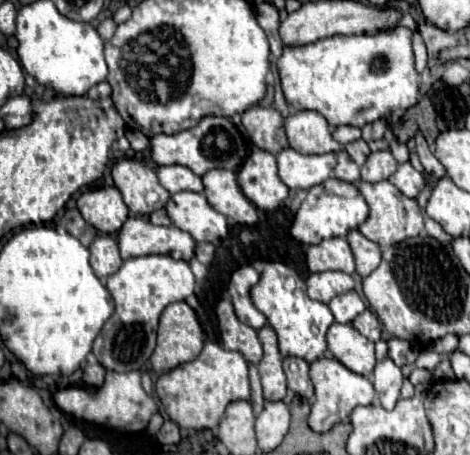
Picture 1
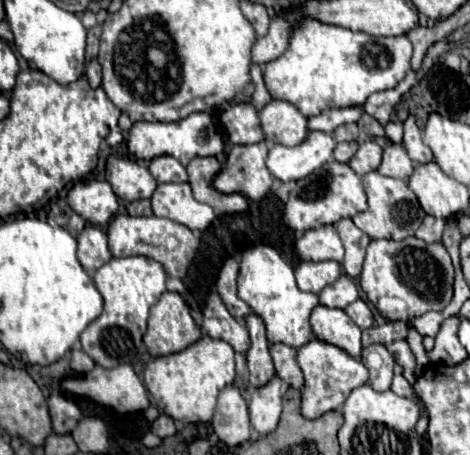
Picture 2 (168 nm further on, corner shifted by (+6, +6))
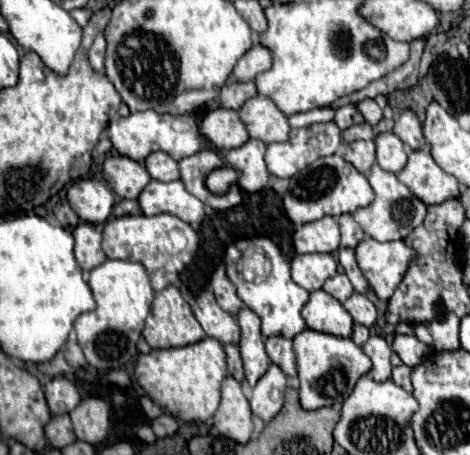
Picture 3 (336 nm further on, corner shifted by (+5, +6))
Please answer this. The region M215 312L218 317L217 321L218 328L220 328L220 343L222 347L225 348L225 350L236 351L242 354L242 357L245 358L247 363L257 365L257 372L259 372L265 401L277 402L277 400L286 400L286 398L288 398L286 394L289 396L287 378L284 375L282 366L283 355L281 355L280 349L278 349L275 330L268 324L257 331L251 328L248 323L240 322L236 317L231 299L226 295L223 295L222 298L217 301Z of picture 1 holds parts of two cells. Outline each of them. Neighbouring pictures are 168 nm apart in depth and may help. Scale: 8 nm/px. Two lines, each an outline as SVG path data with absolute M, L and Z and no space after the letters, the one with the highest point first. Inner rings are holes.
M226 295L217 301L215 312L222 347L242 354L247 363L257 365L262 360L264 352L257 330L238 320L231 299Z
M268 324L257 331L258 339L264 350L263 357L257 364L257 372L261 380L263 398L265 401L277 402L286 400L287 378L282 366L283 355L278 349L277 335L275 330Z

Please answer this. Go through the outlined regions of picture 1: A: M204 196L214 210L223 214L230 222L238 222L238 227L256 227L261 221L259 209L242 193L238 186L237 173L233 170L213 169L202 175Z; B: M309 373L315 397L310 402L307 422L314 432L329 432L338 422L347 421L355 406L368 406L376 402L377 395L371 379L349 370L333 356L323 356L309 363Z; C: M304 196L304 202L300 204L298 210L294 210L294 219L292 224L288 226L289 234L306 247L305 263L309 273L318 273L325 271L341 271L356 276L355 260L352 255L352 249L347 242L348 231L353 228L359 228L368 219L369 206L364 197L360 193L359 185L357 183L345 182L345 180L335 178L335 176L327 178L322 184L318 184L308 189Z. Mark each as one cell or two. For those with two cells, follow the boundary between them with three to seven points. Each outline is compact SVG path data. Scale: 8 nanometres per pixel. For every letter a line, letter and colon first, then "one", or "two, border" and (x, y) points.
A: one
B: one
C: two, border (345, 238), (343, 236), (328, 237), (318, 243), (305, 246)

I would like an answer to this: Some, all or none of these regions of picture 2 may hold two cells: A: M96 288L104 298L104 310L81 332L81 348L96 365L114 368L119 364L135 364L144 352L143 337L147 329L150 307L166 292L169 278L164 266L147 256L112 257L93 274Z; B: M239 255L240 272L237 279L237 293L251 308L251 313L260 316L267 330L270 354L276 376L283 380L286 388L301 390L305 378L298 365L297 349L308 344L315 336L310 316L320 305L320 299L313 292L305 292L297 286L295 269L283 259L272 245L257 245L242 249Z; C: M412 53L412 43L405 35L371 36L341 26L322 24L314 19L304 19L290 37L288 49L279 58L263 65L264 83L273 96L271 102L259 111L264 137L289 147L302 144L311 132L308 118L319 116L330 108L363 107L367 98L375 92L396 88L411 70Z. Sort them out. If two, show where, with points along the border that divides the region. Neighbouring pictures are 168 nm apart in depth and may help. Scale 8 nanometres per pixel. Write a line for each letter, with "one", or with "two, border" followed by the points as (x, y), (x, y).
A: one
B: two, border (271, 345), (281, 342), (297, 348)
C: two, border (273, 99), (289, 101), (307, 118)

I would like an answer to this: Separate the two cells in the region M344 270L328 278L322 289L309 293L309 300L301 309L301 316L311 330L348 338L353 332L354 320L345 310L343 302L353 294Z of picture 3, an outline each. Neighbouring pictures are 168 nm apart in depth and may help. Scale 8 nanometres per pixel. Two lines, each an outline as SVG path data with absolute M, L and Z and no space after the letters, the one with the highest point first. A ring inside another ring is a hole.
M340 269L334 276L326 280L322 286L322 290L325 290L325 292L328 292L333 298L343 303L353 294L354 288L347 274L345 274L344 270Z
M313 290L301 309L301 316L311 330L348 338L353 332L354 320L343 303L325 290Z

